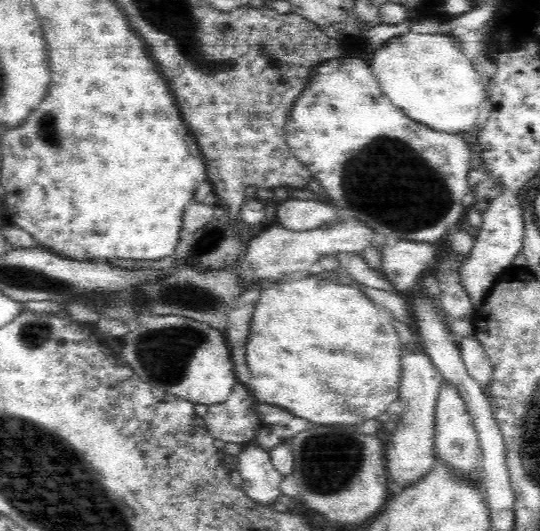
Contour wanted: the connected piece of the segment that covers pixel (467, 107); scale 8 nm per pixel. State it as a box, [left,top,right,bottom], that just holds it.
[370,31,489,133]

